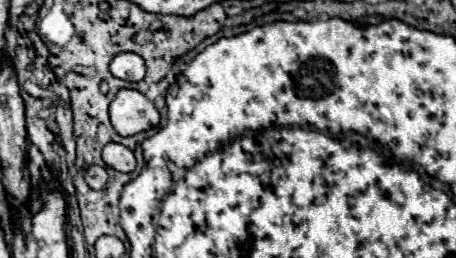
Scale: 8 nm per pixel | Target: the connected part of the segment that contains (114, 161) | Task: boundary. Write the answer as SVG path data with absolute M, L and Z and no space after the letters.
M106 144L104 152L102 152L104 164L118 170L118 172L134 172L136 168L136 158L132 154L132 150L128 150L122 144Z

